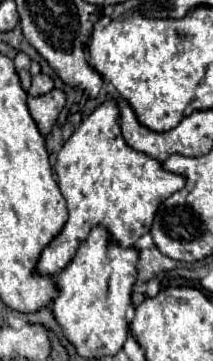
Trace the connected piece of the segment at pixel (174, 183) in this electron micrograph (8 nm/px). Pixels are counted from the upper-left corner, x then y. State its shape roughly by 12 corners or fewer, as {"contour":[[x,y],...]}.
{"contour":[[105,100],[61,148],[69,220],[43,250],[53,276],[97,224],[121,246],[185,186],[121,134]]}

